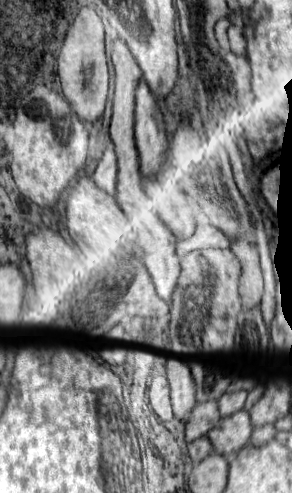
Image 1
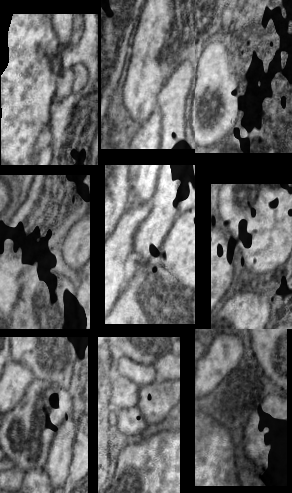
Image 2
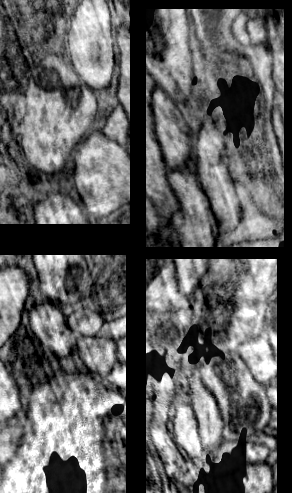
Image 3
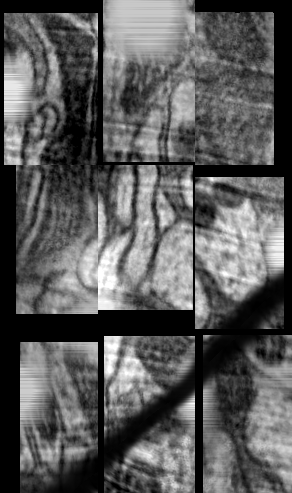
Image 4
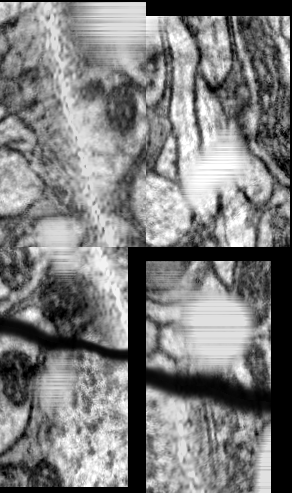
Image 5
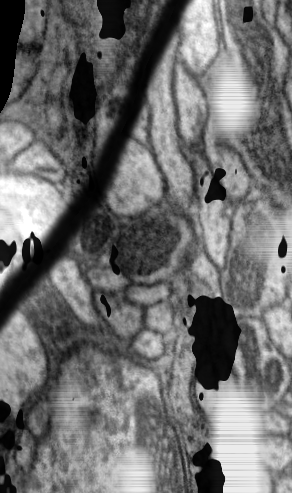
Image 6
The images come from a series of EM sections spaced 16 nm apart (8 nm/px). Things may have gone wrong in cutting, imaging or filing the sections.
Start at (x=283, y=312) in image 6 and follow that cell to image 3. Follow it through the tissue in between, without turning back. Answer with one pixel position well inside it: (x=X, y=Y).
(x=257, y=355)

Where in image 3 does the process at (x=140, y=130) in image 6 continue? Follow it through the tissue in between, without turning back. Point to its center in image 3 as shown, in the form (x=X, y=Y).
(x=116, y=129)

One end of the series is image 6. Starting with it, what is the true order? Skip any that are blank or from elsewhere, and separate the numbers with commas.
6, 5, 2, 4, 1, 3

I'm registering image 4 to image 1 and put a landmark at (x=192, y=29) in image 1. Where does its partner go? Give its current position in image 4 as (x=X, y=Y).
(x=80, y=117)

